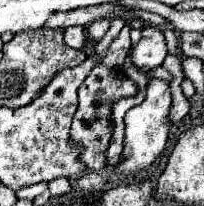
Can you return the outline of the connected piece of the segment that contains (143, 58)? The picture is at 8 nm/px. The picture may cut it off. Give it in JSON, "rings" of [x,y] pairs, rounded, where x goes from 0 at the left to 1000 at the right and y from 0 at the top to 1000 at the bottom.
{"rings":[[[706,131],[696,189],[676,199],[676,218],[647,228],[647,306],[676,335],[725,345],[745,325],[794,316],[814,267],[824,267],[824,238],[814,238],[804,160],[775,131]]]}

